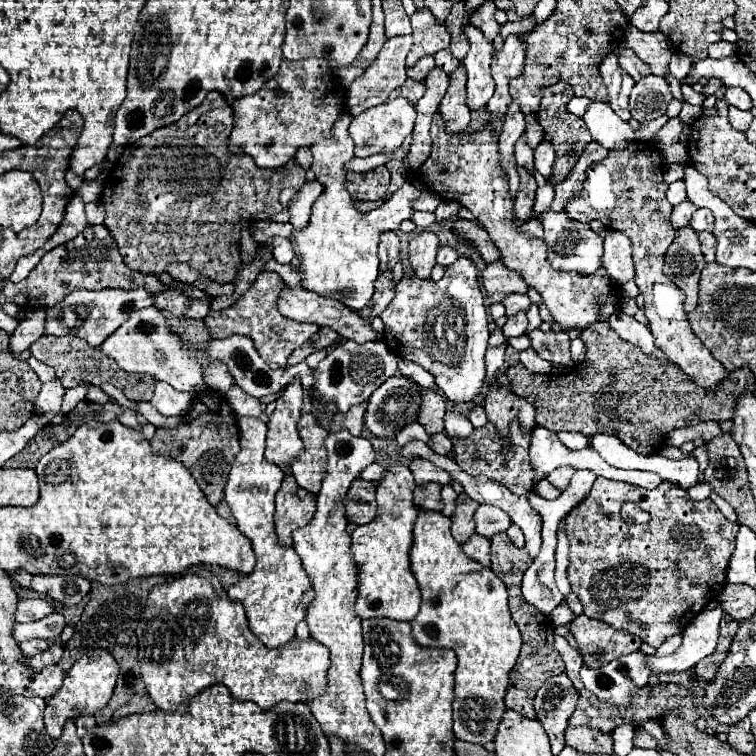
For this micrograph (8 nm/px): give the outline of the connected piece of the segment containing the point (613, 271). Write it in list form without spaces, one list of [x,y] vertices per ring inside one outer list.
[[[608,231],[604,237],[604,255],[602,255],[602,267],[606,269],[608,277],[616,285],[624,285],[632,279],[634,267],[632,267],[632,249],[628,243],[628,237],[620,231]]]

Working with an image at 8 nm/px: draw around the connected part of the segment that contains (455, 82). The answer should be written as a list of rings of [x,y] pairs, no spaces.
[[[462,63],[454,73],[450,73],[450,85],[440,103],[440,113],[444,115],[448,133],[466,131],[470,123],[470,109],[466,105],[466,71]]]

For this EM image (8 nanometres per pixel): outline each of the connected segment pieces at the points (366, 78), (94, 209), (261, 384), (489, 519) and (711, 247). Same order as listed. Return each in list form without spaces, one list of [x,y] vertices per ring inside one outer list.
[[[400,35],[400,37],[386,39],[382,51],[378,53],[378,59],[360,77],[356,77],[348,89],[348,111],[350,111],[350,115],[360,115],[366,109],[384,103],[388,99],[390,91],[404,85],[404,81],[406,81],[404,61],[406,61],[410,47],[412,47],[412,35]]]
[[[100,201],[86,203],[86,215],[88,215],[88,223],[90,225],[104,225],[106,209],[104,209],[104,205]]]
[[[232,335],[232,337],[226,337],[226,339],[212,339],[212,341],[208,341],[206,353],[208,353],[210,359],[220,359],[220,361],[224,361],[224,363],[228,365],[230,373],[234,375],[236,383],[238,383],[244,391],[248,391],[252,397],[258,397],[258,399],[260,399],[260,397],[264,397],[264,395],[274,395],[274,393],[278,393],[282,387],[286,387],[286,385],[292,381],[292,377],[298,377],[303,388],[308,392],[308,395],[310,395],[310,399],[312,399],[312,413],[314,413],[316,417],[332,419],[334,413],[336,413],[336,405],[334,405],[334,403],[322,403],[322,401],[318,401],[320,395],[318,395],[318,391],[314,389],[314,383],[316,383],[316,381],[314,381],[313,369],[308,367],[306,361],[302,361],[302,363],[298,363],[298,365],[292,365],[292,367],[284,367],[284,369],[270,369],[270,365],[258,355],[254,343],[252,343],[248,337],[240,337],[240,335]]]
[[[480,505],[474,515],[474,521],[476,521],[476,533],[480,533],[488,539],[494,533],[506,531],[512,523],[510,517],[500,507],[494,507],[494,505]]]
[[[698,233],[700,237],[700,245],[702,245],[702,253],[706,257],[706,263],[714,263],[716,261],[716,237],[714,233]]]

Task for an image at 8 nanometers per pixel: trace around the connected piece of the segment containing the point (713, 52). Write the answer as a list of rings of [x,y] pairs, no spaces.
[[[718,41],[708,49],[708,55],[712,59],[724,59],[724,57],[732,57],[736,55],[736,45],[734,43],[726,43],[726,41]]]

